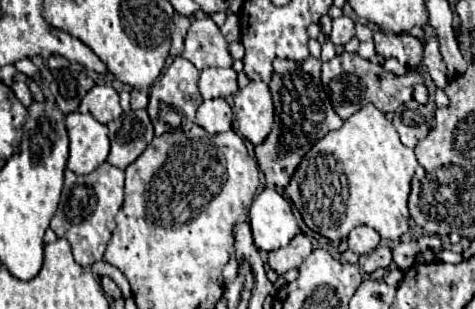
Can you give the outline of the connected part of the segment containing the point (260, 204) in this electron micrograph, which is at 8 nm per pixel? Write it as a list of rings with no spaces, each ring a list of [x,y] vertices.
[[[266,187],[250,207],[250,229],[254,245],[262,251],[274,251],[286,247],[300,227],[292,215],[290,203],[276,193],[276,189]]]

